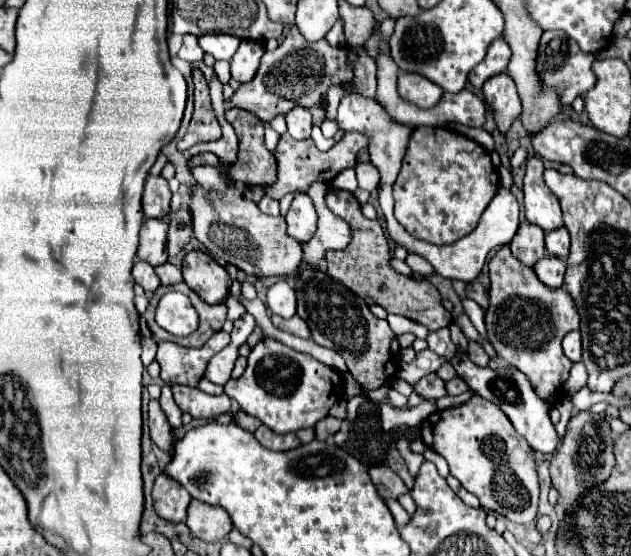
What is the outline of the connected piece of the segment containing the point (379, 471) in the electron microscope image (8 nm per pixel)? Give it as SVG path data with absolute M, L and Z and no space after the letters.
M384 464L370 466L368 474L370 474L370 478L372 478L372 482L374 482L374 486L382 498L398 498L400 494L408 492L408 488L400 480L400 476Z

